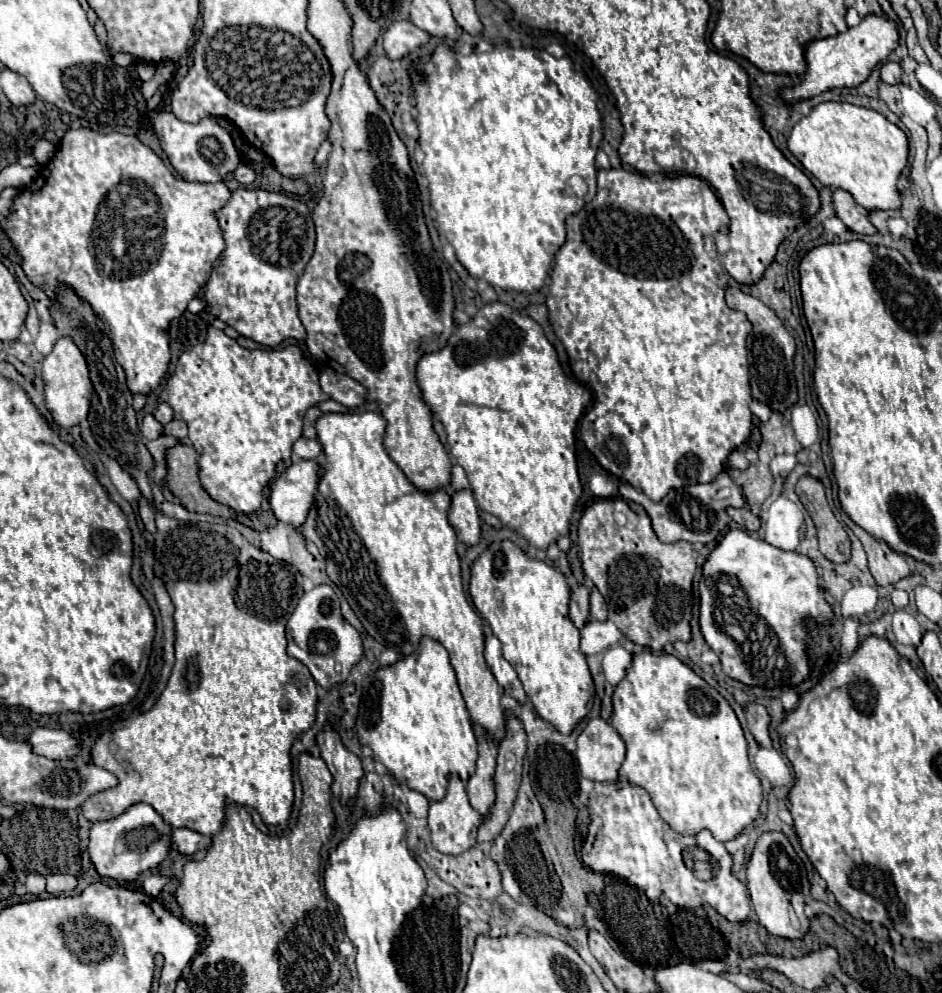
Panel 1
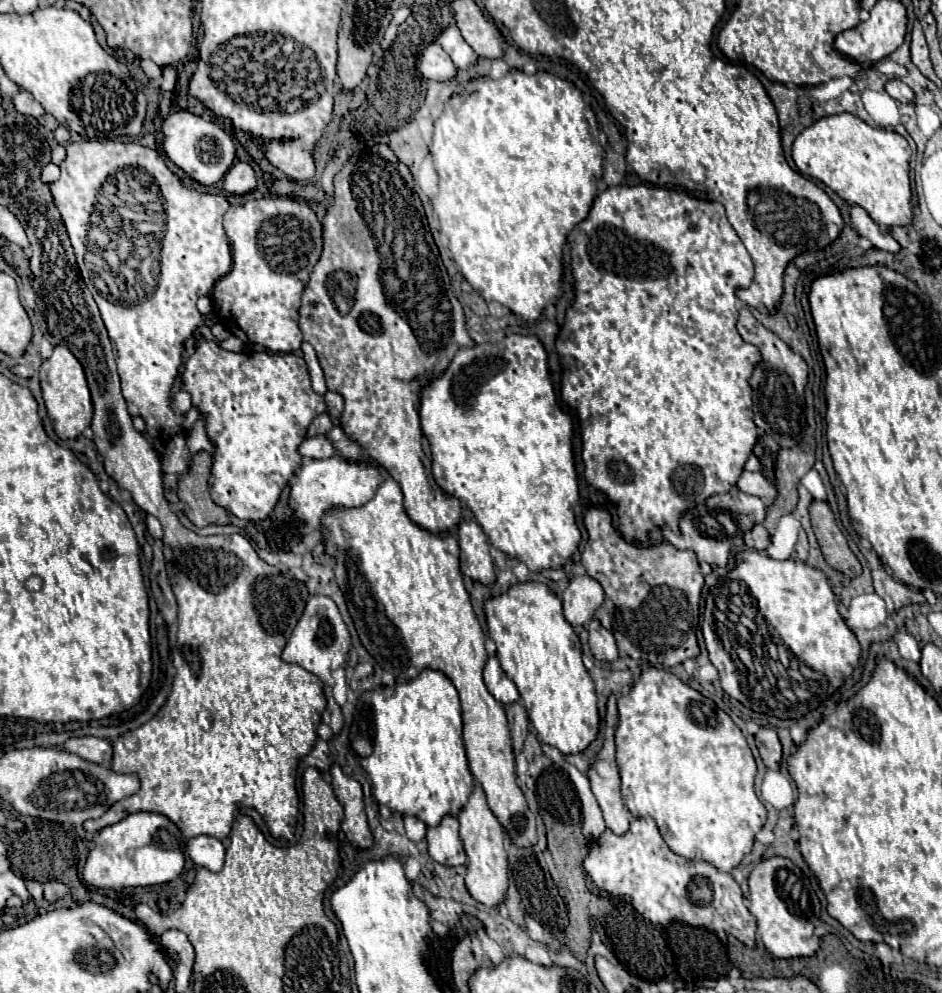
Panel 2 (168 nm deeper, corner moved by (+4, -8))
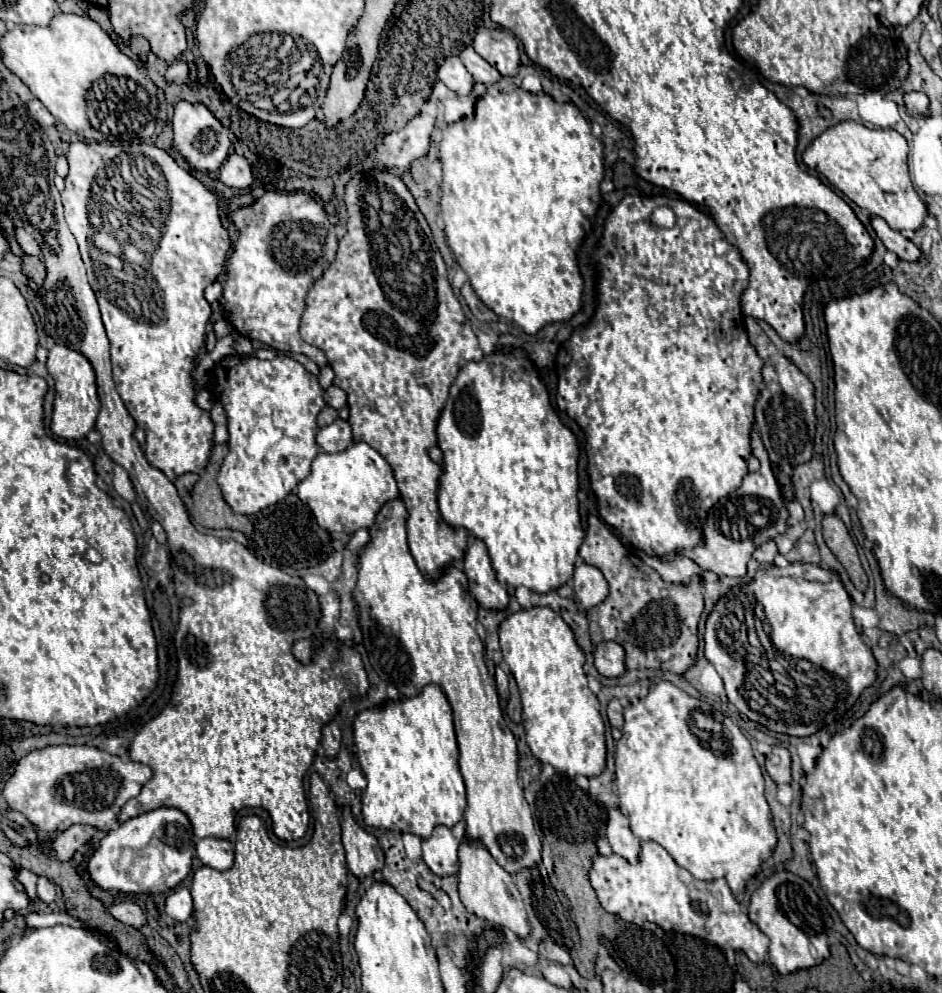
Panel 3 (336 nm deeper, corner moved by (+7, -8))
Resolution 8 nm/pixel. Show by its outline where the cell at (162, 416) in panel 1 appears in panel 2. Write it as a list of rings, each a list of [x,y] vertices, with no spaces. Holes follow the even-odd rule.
[[[178,391],[178,393],[172,397],[172,411],[174,411],[176,415],[188,413],[190,407],[192,407],[192,403],[190,403],[190,395],[188,395],[186,391]]]

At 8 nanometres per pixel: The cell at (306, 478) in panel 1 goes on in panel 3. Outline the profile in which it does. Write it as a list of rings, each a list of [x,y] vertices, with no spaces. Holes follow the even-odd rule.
[[[355,443],[341,453],[319,453],[313,461],[309,477],[299,483],[299,493],[297,495],[303,503],[307,503],[311,507],[311,511],[317,517],[317,523],[323,529],[355,533],[357,529],[365,529],[365,527],[369,529],[373,525],[379,509],[385,505],[385,501],[399,497],[399,489],[397,489],[391,465],[367,443]]]

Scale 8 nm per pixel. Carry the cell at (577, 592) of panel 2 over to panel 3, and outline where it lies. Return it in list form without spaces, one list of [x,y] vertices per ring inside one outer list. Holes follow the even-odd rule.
[[[587,563],[575,567],[573,587],[575,587],[575,599],[579,603],[579,609],[583,611],[599,605],[609,593],[609,585],[603,573],[597,567]]]

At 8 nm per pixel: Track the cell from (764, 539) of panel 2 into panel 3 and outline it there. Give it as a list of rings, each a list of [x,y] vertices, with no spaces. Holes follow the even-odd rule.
[[[767,541],[767,543],[763,543],[761,547],[757,547],[757,549],[755,549],[753,559],[757,559],[761,565],[771,565],[777,553],[779,553],[779,551],[777,551],[775,541]]]

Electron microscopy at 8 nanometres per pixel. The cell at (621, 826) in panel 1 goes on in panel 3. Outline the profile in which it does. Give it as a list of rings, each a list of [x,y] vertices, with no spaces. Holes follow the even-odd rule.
[[[653,841],[641,843],[641,861],[637,865],[627,863],[619,855],[597,855],[589,877],[603,909],[621,917],[623,921],[649,929],[661,927],[665,931],[681,931],[685,935],[701,937],[719,949],[743,951],[753,963],[759,965],[767,959],[769,939],[743,913],[727,881],[697,881],[689,871],[679,867],[661,845]]]

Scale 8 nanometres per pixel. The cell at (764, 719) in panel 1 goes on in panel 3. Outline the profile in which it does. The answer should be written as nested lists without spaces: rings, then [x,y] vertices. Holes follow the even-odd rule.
[[[773,747],[773,753],[767,757],[767,773],[775,783],[789,785],[791,783],[791,757],[783,747]]]

